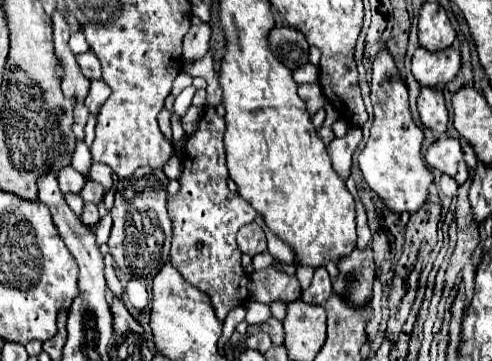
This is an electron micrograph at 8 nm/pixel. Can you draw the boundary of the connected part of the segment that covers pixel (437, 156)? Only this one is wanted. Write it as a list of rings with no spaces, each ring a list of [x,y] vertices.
[[[454,137],[436,139],[426,151],[426,163],[438,169],[440,173],[446,173],[452,179],[456,179],[458,185],[462,185],[468,179],[468,167],[464,161],[462,145]]]

